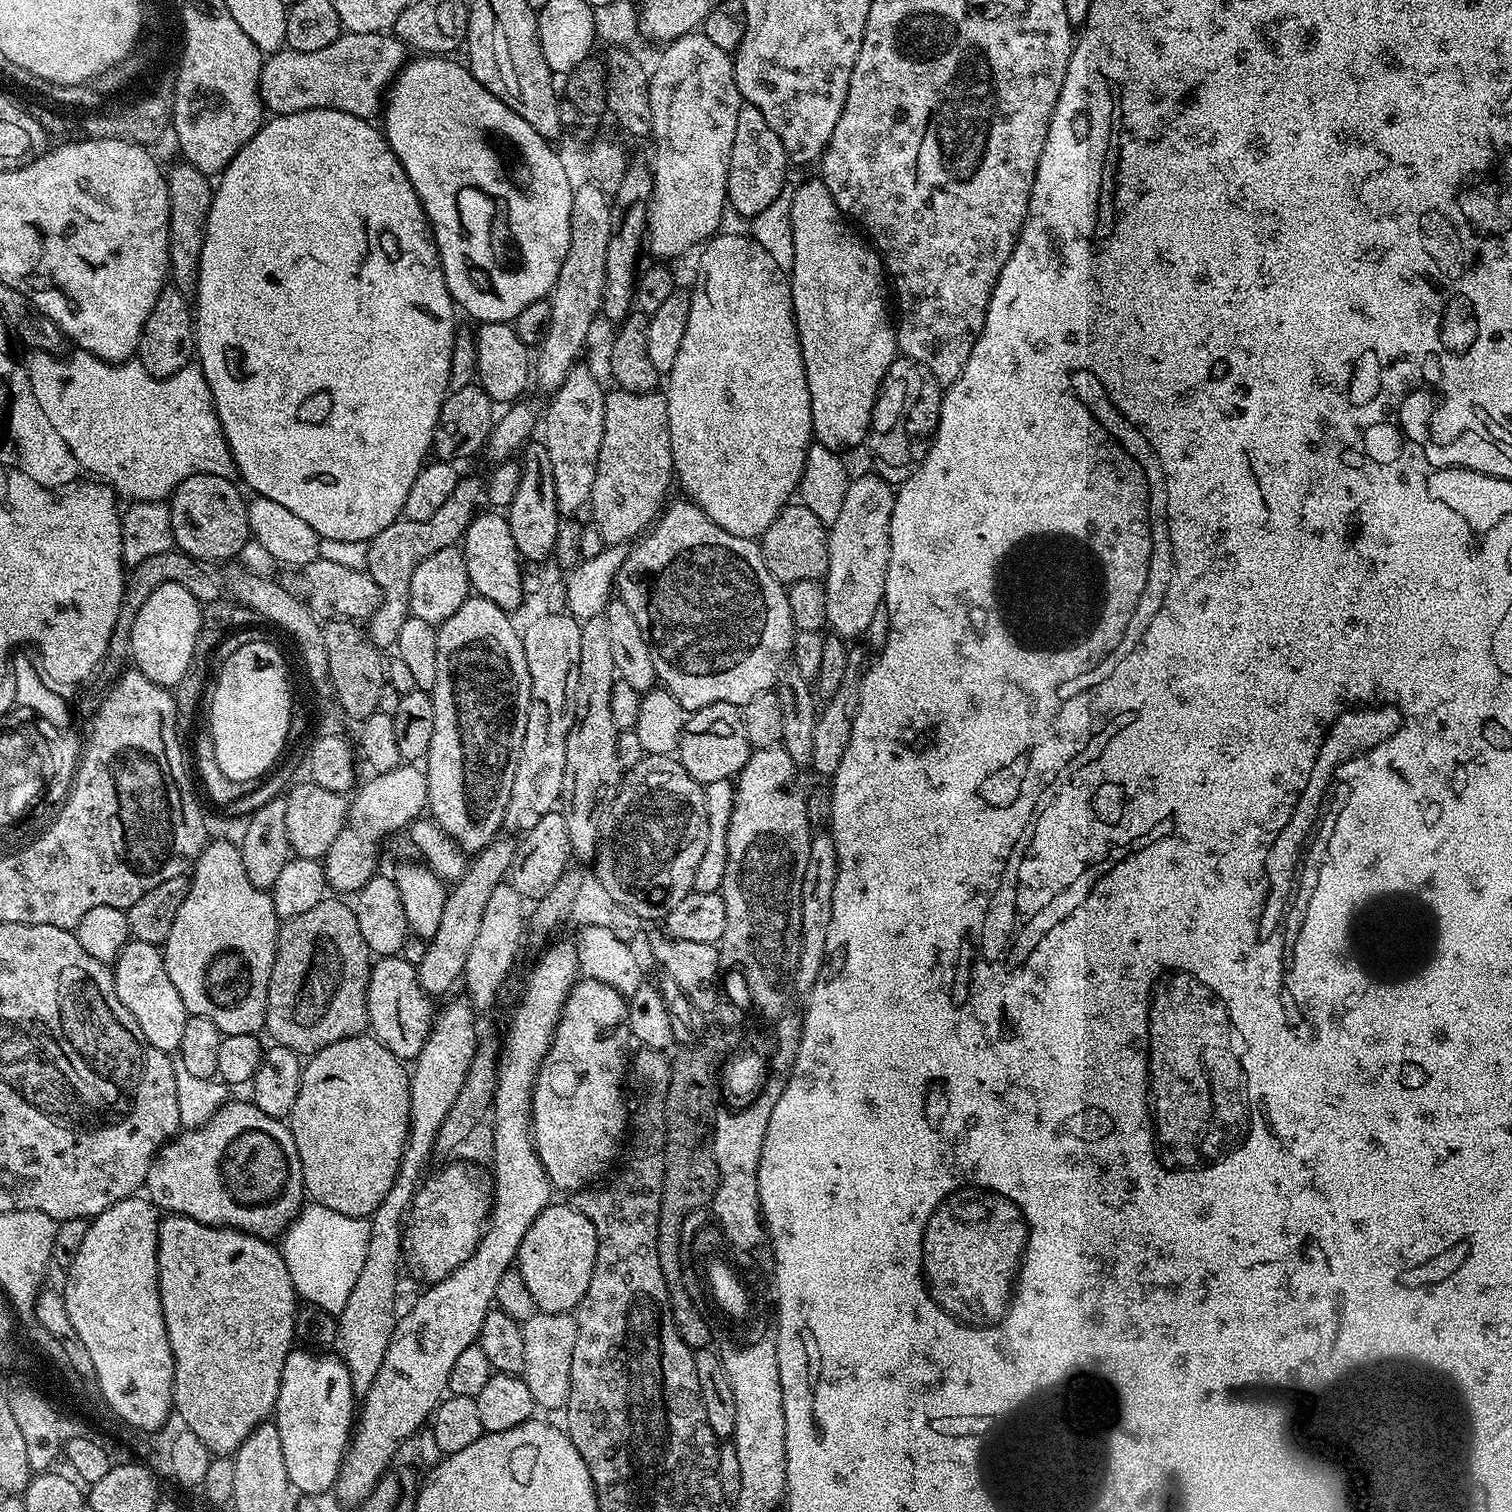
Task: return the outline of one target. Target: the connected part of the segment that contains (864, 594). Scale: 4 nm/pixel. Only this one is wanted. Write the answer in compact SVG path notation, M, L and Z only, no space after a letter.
M878 474L872 476L860 476L849 479L848 489L846 490L846 499L842 501L842 511L838 513L838 518L830 526L828 534L828 572L822 577L822 583L826 590L826 618L828 619L827 627L831 629L837 636L851 638L863 637L864 631L870 626L870 618L874 618L874 610L878 610L884 603L884 587L886 586L886 570L890 562L890 514L894 510L894 502L896 501L896 492L893 485L886 483Z

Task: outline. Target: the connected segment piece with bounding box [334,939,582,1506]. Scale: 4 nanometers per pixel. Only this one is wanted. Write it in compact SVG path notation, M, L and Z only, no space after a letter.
M571 939L559 940L549 943L535 957L536 965L522 980L523 988L515 1001L508 1033L502 1036L496 1096L491 1109L496 1116L496 1125L490 1131L494 1199L484 1235L474 1254L458 1270L425 1287L412 1301L409 1312L397 1319L381 1368L369 1392L362 1397L358 1419L338 1470L334 1496L344 1504L363 1504L381 1476L389 1471L391 1460L404 1440L411 1441L429 1423L437 1404L448 1392L450 1369L458 1354L480 1339L482 1322L496 1298L498 1278L516 1264L516 1252L522 1238L526 1238L526 1230L530 1230L534 1218L550 1203L548 1176L532 1139L532 1088L552 1045L568 992L582 972L575 943Z

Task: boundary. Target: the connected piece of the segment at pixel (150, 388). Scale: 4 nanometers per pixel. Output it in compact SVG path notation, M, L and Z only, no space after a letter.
M38 351L32 362L33 384L52 423L76 449L87 469L108 476L113 492L121 497L128 496L129 501L167 501L176 487L191 475L212 474L229 478L237 475L210 386L199 363L187 364L174 374L158 377L148 373L136 358L109 363L89 352L70 352L57 356Z

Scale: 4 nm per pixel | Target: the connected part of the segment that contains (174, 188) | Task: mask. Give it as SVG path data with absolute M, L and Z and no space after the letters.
M187 162L167 169L168 182L168 271L174 287L182 293L195 293L200 273L202 242L206 234L208 211L212 205L213 185L202 170Z

